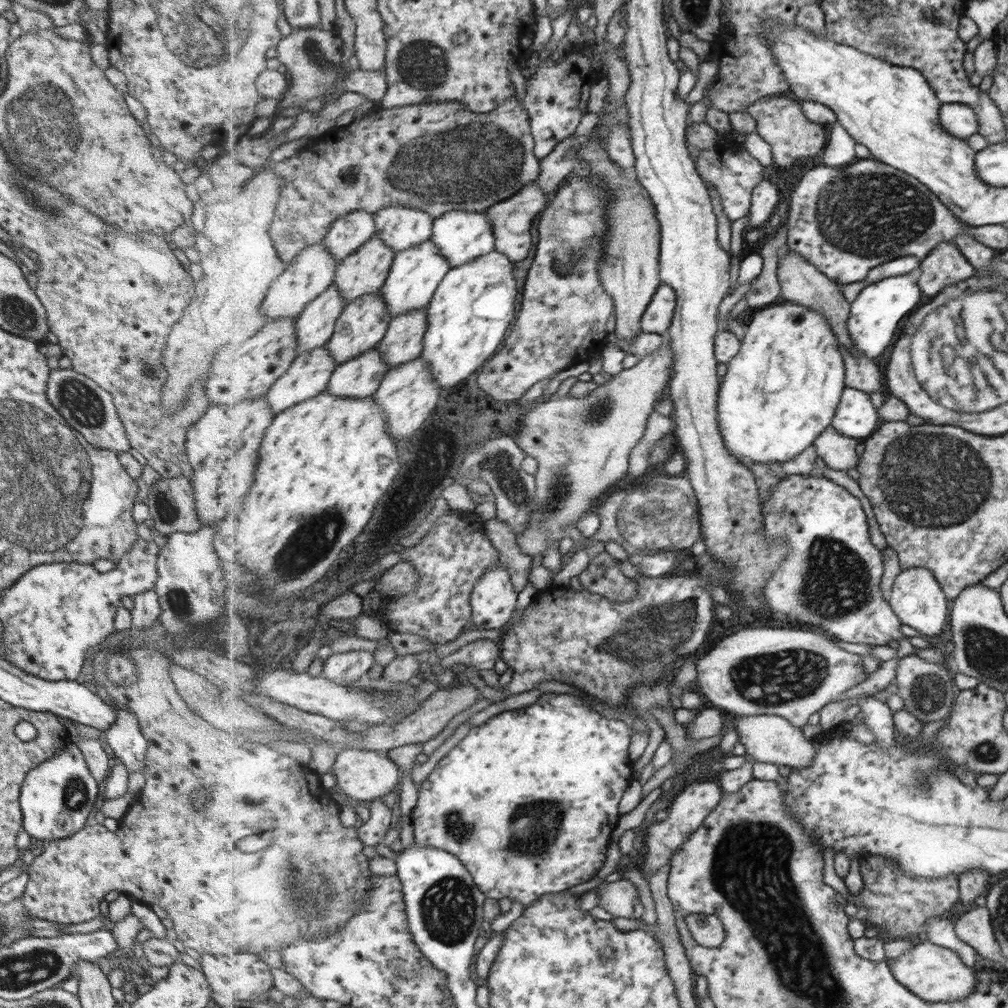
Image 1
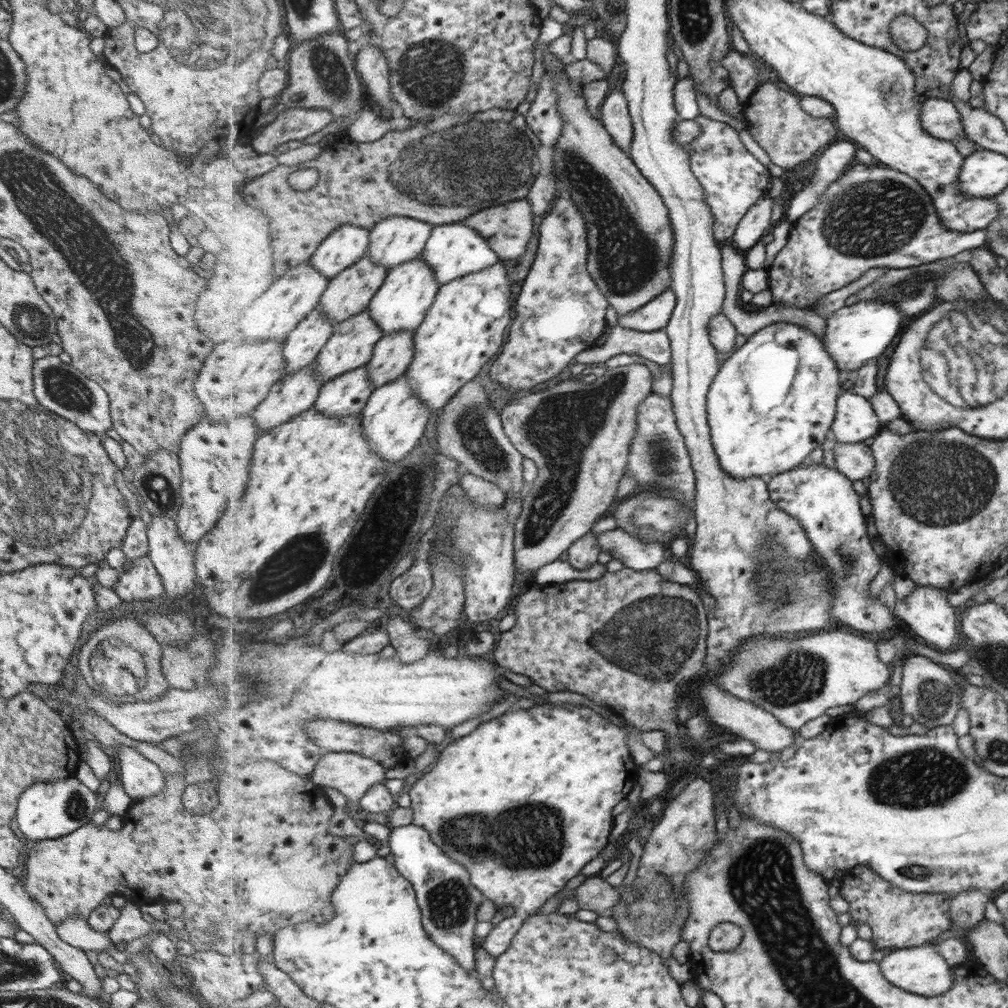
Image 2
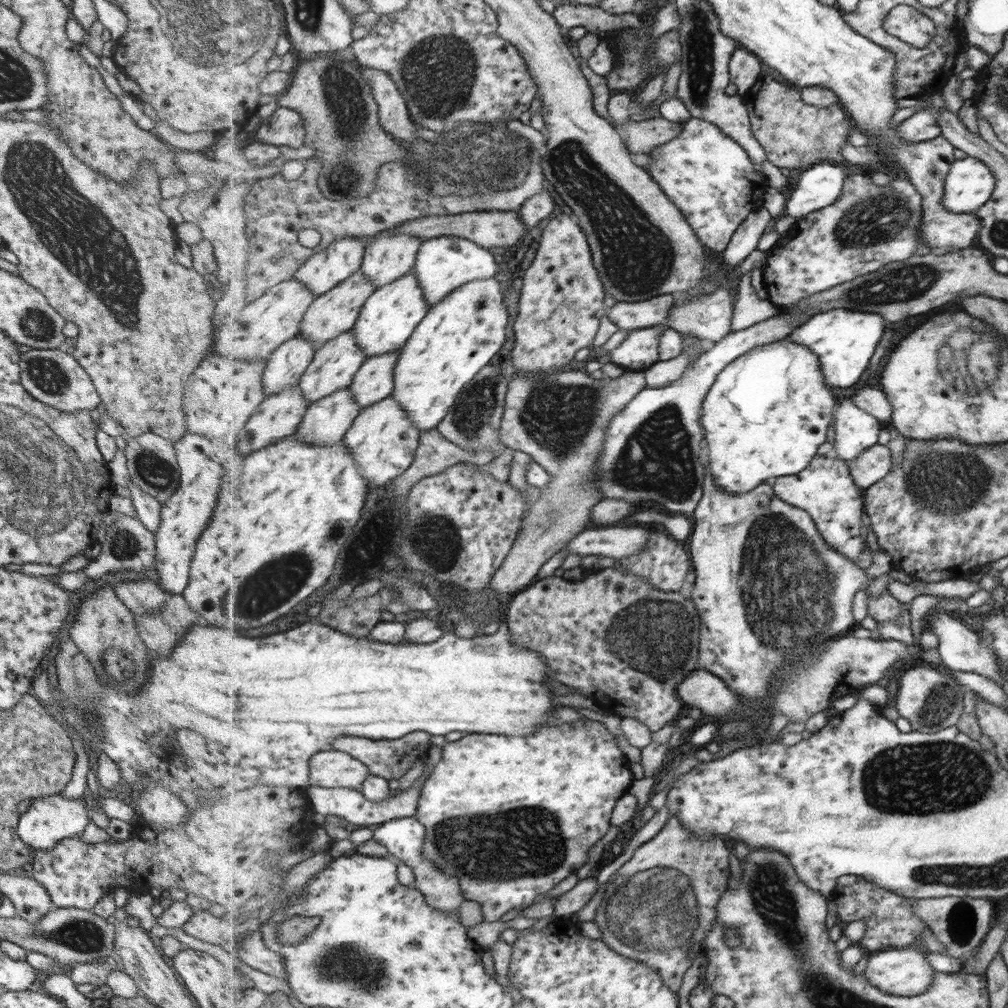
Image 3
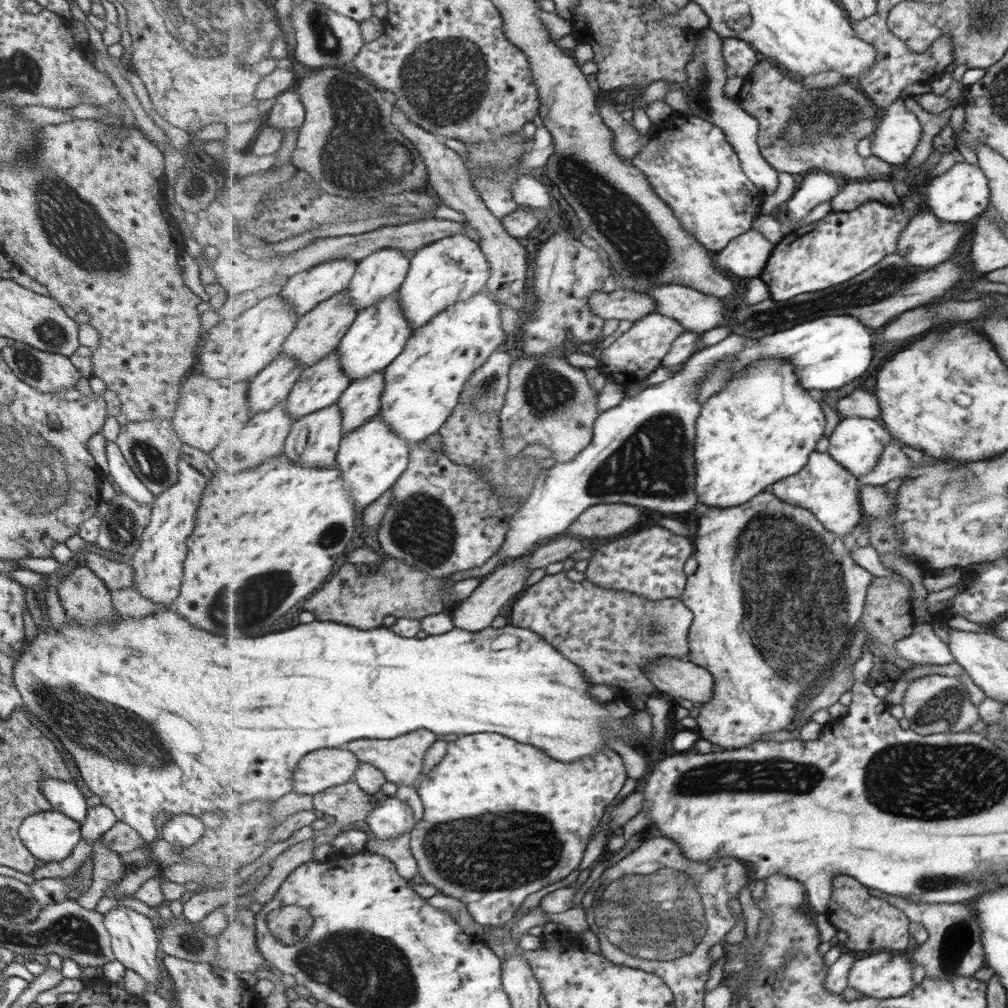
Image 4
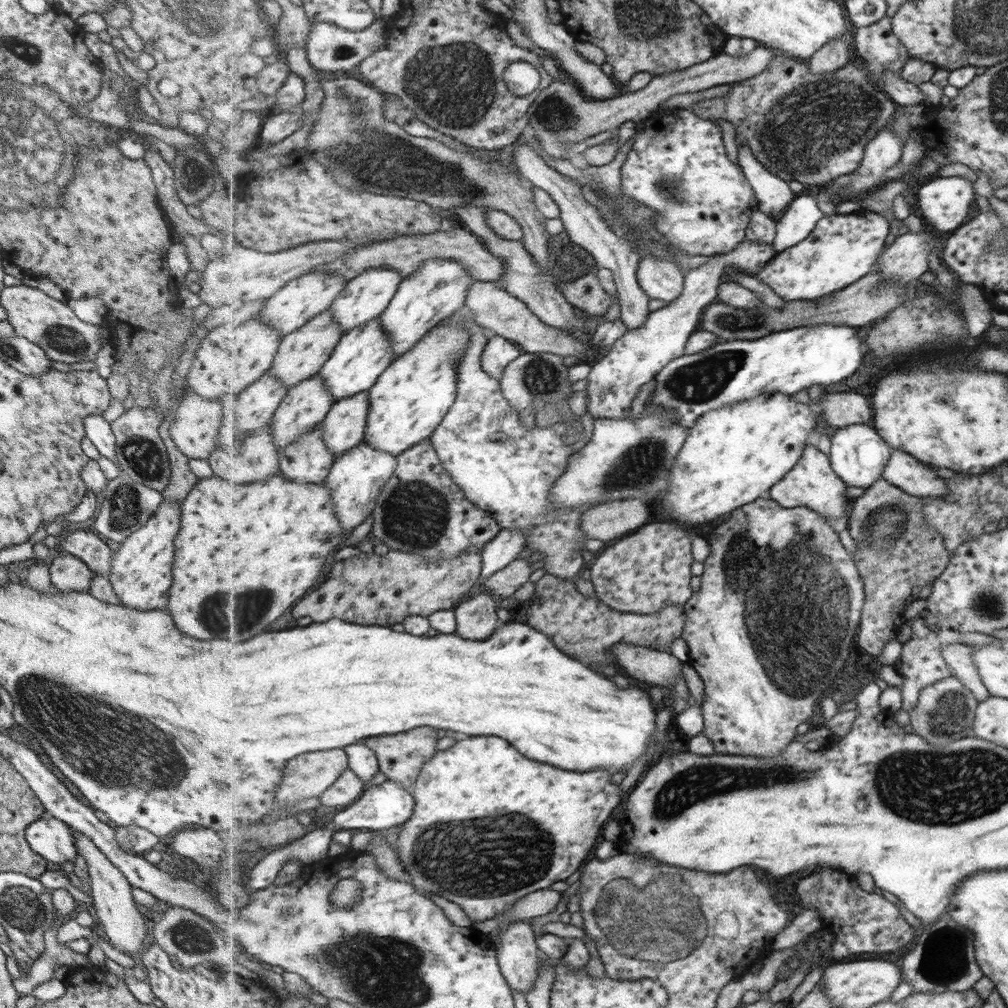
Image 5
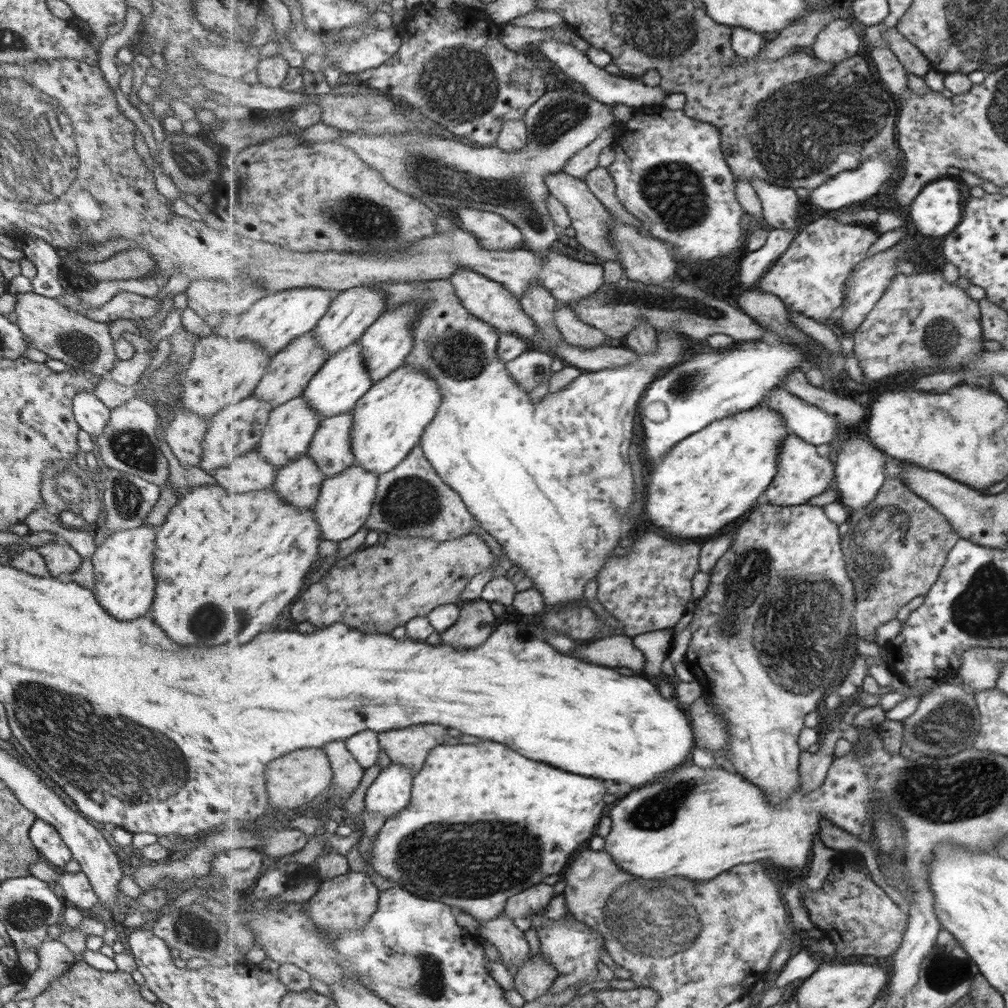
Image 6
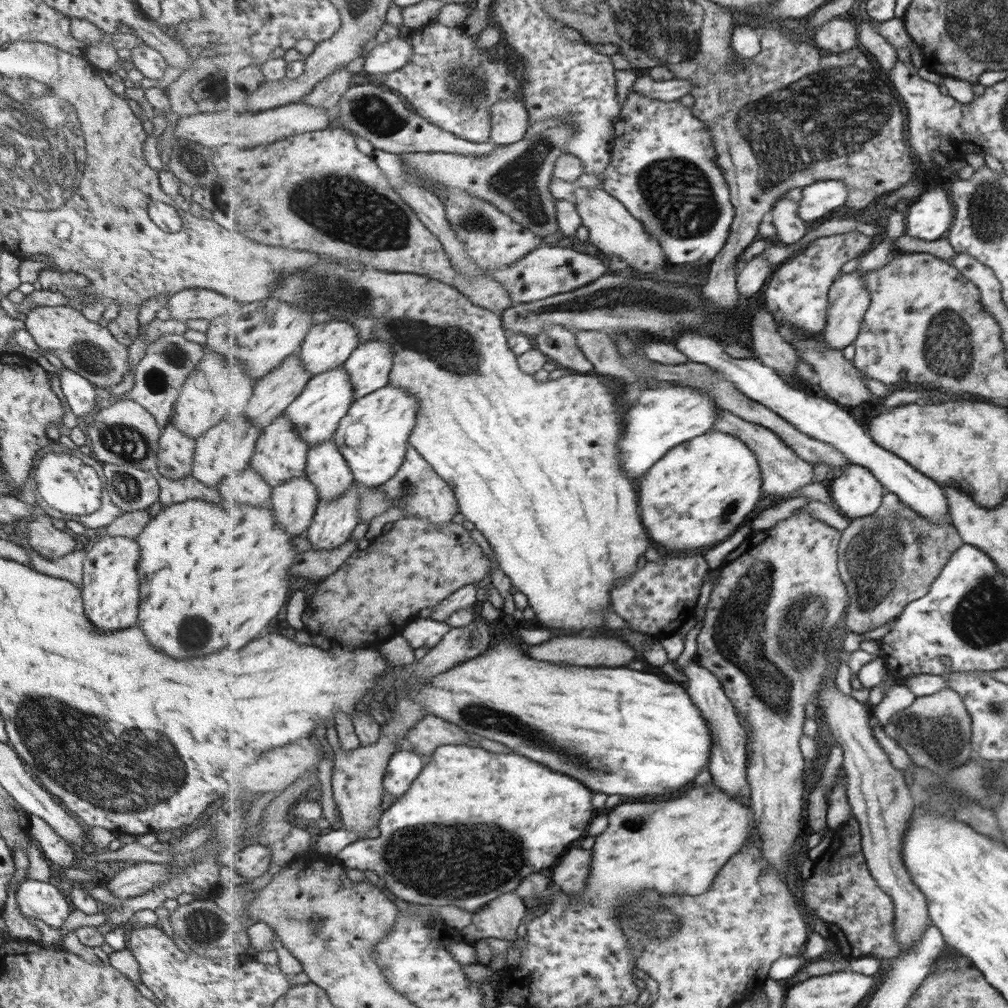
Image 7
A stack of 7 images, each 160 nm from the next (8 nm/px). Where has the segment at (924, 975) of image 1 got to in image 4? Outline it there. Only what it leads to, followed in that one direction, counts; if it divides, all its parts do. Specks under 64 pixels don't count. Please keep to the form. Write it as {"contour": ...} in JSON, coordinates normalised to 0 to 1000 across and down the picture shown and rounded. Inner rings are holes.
{"contour":[[[872,944],[850,951],[846,957],[842,979],[856,989],[873,991],[890,990],[906,982],[908,974],[904,970],[906,958],[893,945]]]}

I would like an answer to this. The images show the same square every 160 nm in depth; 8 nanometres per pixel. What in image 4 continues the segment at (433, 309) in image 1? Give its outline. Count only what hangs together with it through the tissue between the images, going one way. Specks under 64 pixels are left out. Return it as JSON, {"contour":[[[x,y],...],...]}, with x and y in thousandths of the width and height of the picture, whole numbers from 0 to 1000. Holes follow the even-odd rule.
{"contour":[[[479,288],[469,297],[451,302],[422,323],[413,325],[402,347],[381,368],[383,380],[377,410],[385,423],[407,440],[416,440],[436,430],[456,401],[457,390],[469,370],[501,339],[501,326],[498,321],[498,307],[490,295]]]}

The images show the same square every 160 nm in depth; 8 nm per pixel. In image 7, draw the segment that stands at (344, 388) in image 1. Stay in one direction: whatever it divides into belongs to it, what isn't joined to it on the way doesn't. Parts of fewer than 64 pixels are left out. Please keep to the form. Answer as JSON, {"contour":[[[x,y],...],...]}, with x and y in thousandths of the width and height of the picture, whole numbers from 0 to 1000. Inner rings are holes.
{"contour":[[[303,470],[270,486],[269,505],[277,520],[294,532],[309,522],[317,497],[315,484]]]}

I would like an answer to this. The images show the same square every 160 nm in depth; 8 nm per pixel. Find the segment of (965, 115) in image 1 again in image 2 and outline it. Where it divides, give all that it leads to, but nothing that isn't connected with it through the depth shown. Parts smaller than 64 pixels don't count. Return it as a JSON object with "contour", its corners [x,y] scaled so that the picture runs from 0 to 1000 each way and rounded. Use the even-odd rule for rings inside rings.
{"contour":[[[916,97],[914,124],[924,135],[944,141],[956,135],[955,124],[944,101],[933,97]]]}

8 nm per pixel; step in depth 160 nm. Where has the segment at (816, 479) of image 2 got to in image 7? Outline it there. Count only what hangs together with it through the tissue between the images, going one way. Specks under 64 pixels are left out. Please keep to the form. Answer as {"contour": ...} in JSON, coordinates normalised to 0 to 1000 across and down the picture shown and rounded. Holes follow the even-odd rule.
{"contour":[[[713,404],[711,418],[709,418],[709,423],[706,426],[732,433],[749,448],[758,472],[756,486],[759,491],[785,494],[789,488],[793,488],[793,484],[799,484],[801,480],[808,478],[809,464],[805,464],[806,460],[791,451],[784,441],[764,425],[737,417],[736,414],[729,412],[727,409],[716,407]]]}

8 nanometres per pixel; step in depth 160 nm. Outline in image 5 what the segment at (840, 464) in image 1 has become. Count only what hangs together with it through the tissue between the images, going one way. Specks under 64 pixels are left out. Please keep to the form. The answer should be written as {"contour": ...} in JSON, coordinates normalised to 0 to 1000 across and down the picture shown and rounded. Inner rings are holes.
{"contour":[[[886,446],[876,475],[909,493],[938,493],[941,483],[924,463],[893,446]]]}

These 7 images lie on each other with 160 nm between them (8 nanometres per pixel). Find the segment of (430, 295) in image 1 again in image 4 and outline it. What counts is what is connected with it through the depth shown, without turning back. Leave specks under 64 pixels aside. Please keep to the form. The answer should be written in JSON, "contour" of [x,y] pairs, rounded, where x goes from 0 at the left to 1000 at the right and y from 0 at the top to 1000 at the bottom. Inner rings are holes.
{"contour":[[[396,289],[388,292],[378,300],[374,300],[372,304],[355,310],[352,319],[335,343],[339,364],[349,379],[382,368],[399,351],[410,331],[407,315],[396,302]]]}

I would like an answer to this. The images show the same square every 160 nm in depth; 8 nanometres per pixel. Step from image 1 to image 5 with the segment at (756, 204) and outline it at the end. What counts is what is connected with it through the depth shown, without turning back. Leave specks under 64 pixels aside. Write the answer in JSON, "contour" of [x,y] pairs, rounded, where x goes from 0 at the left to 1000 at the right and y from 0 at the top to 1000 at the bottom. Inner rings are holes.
{"contour":[[[741,237],[733,241],[727,249],[709,253],[701,262],[680,270],[680,287],[674,297],[644,311],[643,316],[631,326],[622,326],[614,337],[603,345],[603,350],[587,364],[582,373],[582,409],[592,416],[617,416],[626,412],[626,399],[630,397],[634,385],[646,377],[667,357],[681,351],[681,341],[685,333],[693,327],[697,309],[711,299],[713,284],[720,278],[722,266],[732,266],[751,274],[770,253],[768,242],[744,241]]]}

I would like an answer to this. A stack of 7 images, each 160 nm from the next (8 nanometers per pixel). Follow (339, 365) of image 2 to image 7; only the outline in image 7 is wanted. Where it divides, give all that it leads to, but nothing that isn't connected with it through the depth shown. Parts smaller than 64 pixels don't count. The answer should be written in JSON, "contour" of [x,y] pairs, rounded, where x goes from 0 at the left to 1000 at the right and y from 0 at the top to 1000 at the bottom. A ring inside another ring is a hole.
{"contour":[[[284,409],[277,412],[271,421],[259,430],[253,452],[248,458],[249,463],[260,470],[271,484],[304,470],[308,442],[289,420]]]}

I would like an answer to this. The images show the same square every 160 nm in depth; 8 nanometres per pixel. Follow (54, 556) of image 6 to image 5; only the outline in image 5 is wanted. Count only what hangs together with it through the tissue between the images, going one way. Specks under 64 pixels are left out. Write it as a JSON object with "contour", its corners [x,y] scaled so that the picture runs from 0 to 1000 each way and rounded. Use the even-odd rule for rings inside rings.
{"contour":[[[59,548],[57,551],[48,563],[53,583],[59,587],[87,587],[93,570],[88,563],[71,550]]]}

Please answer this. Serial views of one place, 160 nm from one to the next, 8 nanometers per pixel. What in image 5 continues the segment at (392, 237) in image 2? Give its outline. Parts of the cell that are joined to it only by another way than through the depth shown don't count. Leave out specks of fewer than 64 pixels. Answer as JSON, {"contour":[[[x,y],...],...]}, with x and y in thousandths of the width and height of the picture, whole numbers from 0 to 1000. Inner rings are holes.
{"contour":[[[388,265],[365,266],[358,273],[347,278],[339,293],[331,299],[331,303],[327,306],[332,319],[339,323],[340,332],[359,321],[376,315],[390,299],[400,278],[400,273]]]}

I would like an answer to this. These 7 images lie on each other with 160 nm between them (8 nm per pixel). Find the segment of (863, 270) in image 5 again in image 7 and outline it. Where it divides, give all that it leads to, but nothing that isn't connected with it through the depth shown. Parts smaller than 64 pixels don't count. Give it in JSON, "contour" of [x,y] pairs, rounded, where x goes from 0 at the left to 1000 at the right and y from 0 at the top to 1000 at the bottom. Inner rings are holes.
{"contour":[[[850,228],[813,235],[807,238],[801,246],[789,251],[788,256],[776,262],[766,272],[758,289],[758,302],[768,311],[771,321],[791,324],[805,333],[818,327],[823,308],[823,288],[834,274],[834,266],[842,258],[852,256],[858,248],[864,246],[864,242],[866,235]]]}

